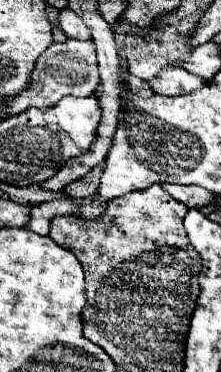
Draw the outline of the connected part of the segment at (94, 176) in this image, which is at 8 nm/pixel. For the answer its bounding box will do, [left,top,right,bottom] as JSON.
[64,166,102,200]

